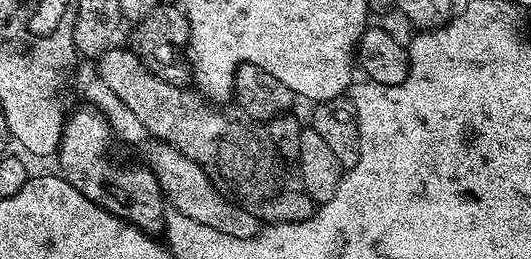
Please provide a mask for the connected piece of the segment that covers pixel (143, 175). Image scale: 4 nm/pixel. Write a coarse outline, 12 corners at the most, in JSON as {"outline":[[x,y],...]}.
{"outline":[[98,110],[65,120],[55,162],[87,201],[160,232],[157,175],[107,169]]}

